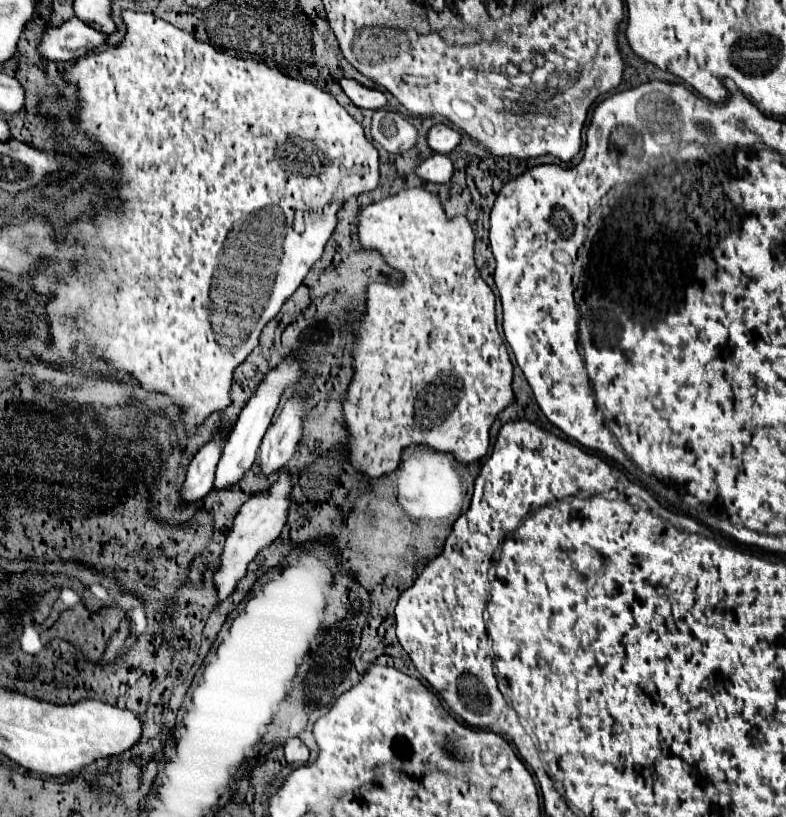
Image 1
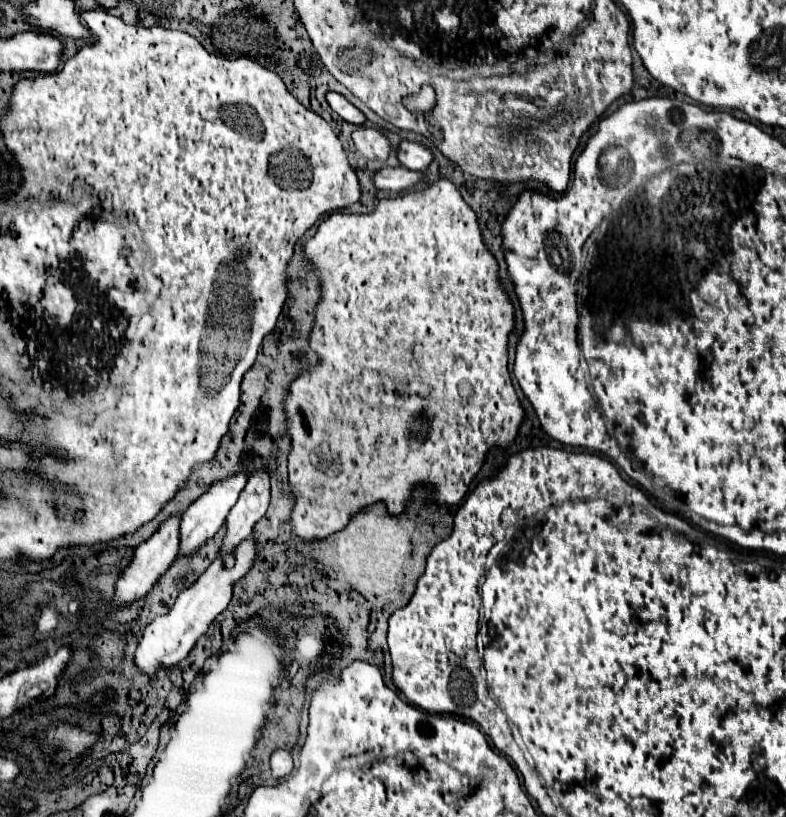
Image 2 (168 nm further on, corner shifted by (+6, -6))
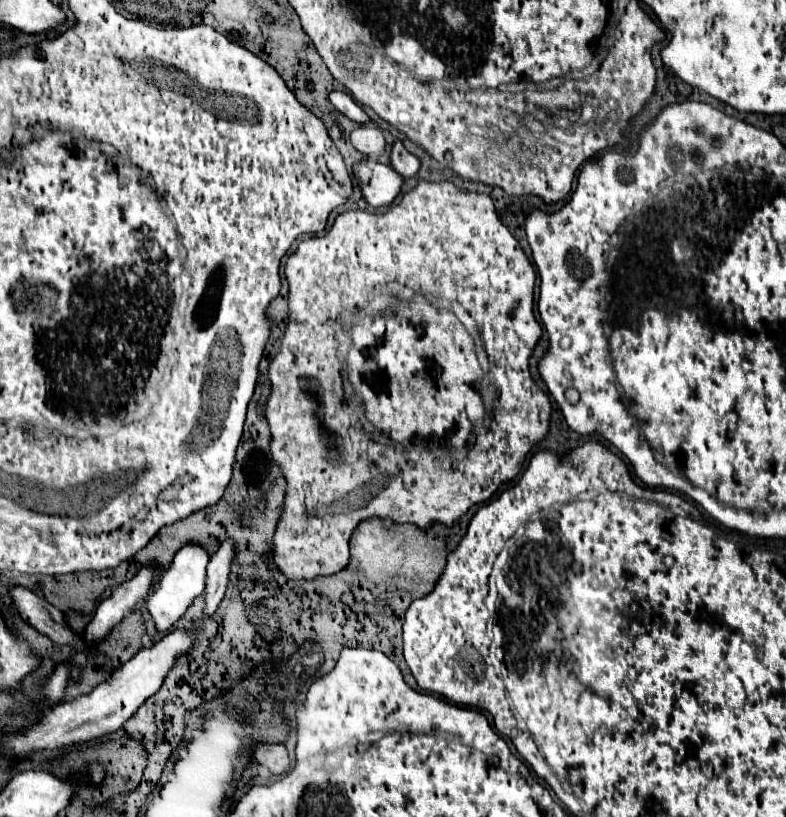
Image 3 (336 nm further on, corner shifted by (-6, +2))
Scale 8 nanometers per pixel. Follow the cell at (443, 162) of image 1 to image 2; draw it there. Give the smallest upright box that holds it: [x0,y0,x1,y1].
[372,166,424,192]

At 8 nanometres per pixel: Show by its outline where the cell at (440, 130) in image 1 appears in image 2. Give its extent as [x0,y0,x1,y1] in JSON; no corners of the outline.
[398,140,432,172]

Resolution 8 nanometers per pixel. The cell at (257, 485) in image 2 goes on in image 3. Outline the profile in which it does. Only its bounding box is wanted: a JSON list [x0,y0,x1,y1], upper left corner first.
[204,540,236,614]

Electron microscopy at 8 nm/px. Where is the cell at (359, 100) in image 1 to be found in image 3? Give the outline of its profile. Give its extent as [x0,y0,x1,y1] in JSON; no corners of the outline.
[330,90,370,124]

